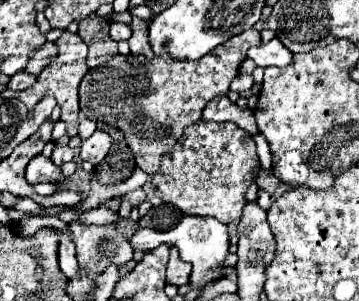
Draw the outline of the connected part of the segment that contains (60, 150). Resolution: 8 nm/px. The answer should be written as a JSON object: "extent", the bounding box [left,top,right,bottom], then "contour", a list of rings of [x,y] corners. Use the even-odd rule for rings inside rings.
{"extent":[52,144,74,166],"contour":[[[54,144],[54,152],[52,152],[52,162],[56,166],[62,166],[64,162],[70,162],[74,160],[74,150],[70,146],[64,146],[64,144]]]}

